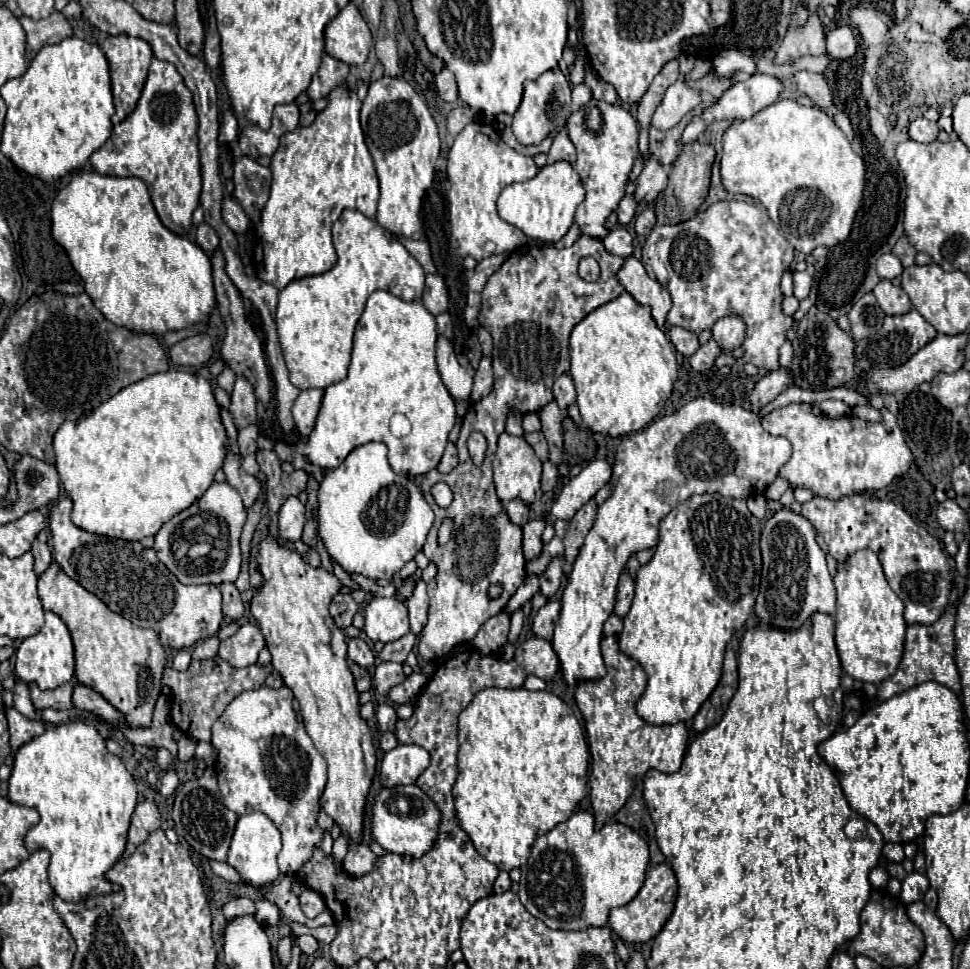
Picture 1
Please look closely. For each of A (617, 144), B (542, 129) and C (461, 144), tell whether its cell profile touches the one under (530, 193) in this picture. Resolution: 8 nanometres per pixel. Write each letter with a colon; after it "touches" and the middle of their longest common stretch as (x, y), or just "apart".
A: touches (584, 190)
B: apart
C: touches (507, 221)

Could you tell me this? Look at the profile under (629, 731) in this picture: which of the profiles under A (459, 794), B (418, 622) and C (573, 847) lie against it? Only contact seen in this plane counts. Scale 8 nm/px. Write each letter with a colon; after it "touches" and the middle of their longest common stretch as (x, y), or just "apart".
A: touches (589, 759)
B: apart
C: touches (594, 822)

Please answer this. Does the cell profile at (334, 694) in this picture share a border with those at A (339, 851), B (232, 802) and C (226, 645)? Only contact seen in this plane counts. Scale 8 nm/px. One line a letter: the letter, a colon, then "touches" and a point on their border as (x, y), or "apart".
A: touches (347, 836)
B: touches (323, 759)
C: touches (261, 632)

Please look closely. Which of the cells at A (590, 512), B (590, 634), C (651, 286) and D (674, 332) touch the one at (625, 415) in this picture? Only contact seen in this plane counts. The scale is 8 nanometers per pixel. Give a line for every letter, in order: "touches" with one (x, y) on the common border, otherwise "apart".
A: apart
B: touches (640, 429)
C: touches (648, 306)
D: touches (671, 342)

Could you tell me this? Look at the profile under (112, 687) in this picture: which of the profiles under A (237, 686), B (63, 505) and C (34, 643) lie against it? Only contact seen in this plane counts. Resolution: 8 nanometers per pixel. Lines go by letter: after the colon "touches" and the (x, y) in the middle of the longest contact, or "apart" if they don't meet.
A: touches (161, 678)
B: touches (107, 604)
C: touches (69, 635)

